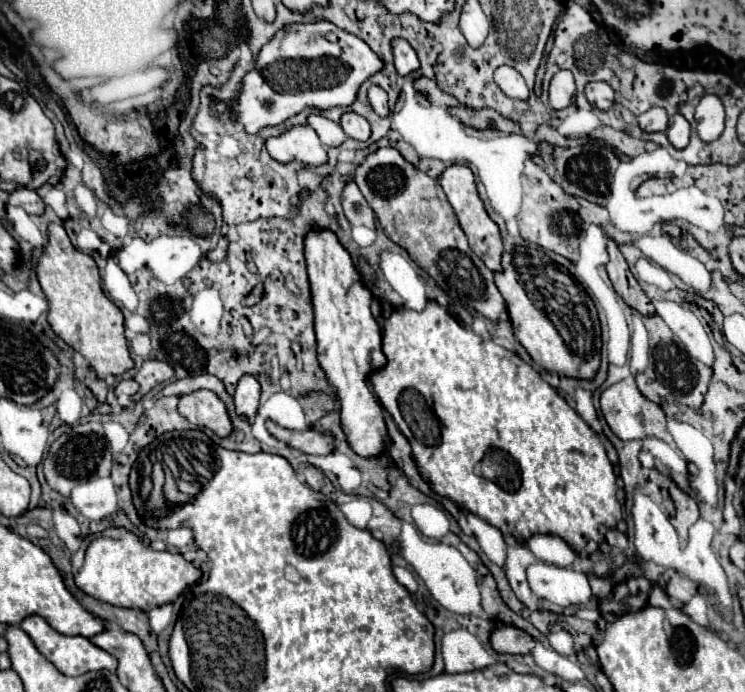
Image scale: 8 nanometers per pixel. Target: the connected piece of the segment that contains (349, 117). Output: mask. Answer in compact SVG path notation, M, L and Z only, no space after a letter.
M344 112L340 118L340 126L344 132L354 140L368 140L370 138L370 124L364 116L356 112Z

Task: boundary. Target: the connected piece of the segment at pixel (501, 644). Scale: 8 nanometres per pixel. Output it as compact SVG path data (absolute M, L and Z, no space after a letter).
M498 626L492 636L490 636L490 644L496 652L506 652L506 654L530 654L532 648L536 646L536 640L514 626Z

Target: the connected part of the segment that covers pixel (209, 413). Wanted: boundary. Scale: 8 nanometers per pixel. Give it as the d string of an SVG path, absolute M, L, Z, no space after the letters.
M196 390L184 394L178 404L178 412L186 416L196 426L206 426L218 436L230 436L232 422L226 412L224 402L212 390Z

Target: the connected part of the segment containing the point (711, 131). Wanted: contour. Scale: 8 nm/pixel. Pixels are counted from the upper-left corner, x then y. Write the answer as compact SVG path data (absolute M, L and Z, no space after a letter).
M704 94L696 106L698 136L704 142L716 140L724 130L724 104L716 94Z

